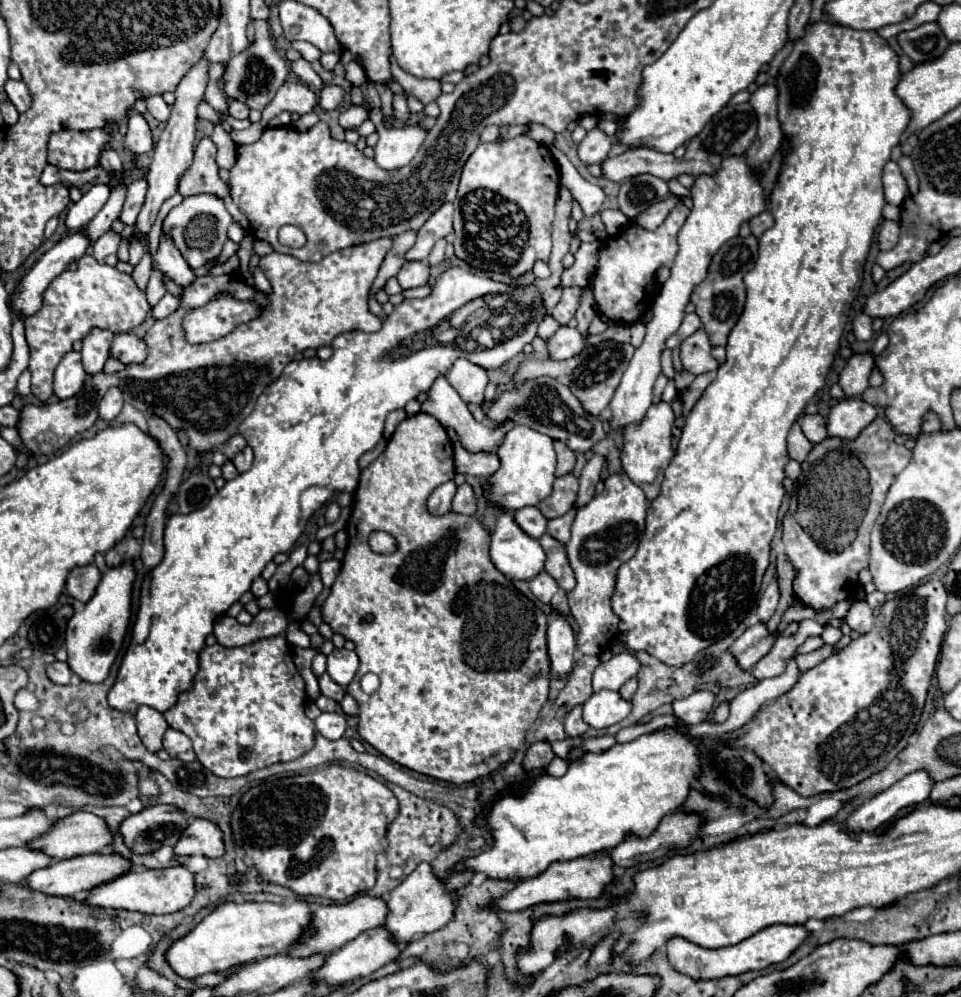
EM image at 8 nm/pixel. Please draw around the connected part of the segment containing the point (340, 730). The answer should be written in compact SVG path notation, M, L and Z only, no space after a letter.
M321 713L315 719L315 731L331 741L341 739L345 729L347 729L347 723L345 723L345 717L341 713Z

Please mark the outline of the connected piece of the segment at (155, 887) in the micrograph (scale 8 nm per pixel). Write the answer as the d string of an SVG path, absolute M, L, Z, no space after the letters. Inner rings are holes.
M175 865L167 869L129 869L127 873L115 877L113 881L107 881L91 889L83 903L101 909L127 909L149 915L165 915L187 907L193 897L195 897L193 873L189 873L189 869L183 865Z

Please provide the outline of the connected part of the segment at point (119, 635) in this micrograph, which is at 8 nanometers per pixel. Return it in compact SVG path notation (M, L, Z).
M123 561L117 567L109 567L103 575L95 595L87 601L83 611L77 611L65 631L65 647L69 653L69 667L75 675L89 683L101 683L107 679L111 665L115 663L131 619L131 591L135 583L133 561Z

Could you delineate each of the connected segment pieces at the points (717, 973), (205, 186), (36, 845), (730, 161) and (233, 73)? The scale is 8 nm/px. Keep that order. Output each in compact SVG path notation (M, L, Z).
M771 925L731 947L721 947L721 949L709 951L705 947L697 947L695 943L691 943L683 937L669 939L665 947L667 947L667 959L675 971L679 971L695 981L701 981L701 979L707 981L707 979L721 979L727 975L741 975L747 971L765 969L773 963L781 963L803 943L805 937L807 937L807 929L803 925Z
M203 137L195 147L195 161L191 169L181 177L179 193L183 197L197 193L213 193L217 197L227 195L227 185L219 179L219 167L215 163L217 147L211 137Z
M77 811L65 819L57 819L51 829L47 829L47 833L43 833L43 837L37 837L35 841L29 841L27 847L47 853L51 859L71 859L71 857L79 857L79 855L89 855L89 853L101 853L103 849L107 849L111 843L111 833L105 825L105 821L93 813L85 813L85 811Z
M735 155L723 159L721 171L715 177L701 175L693 187L693 209L679 231L679 251L675 265L671 267L671 277L663 283L657 299L651 307L651 321L645 325L647 335L641 347L635 351L627 371L621 377L621 383L611 399L611 427L625 429L627 425L639 425L653 399L653 385L661 373L661 353L665 341L679 329L685 317L685 305L691 301L691 291L707 277L709 263L719 247L739 235L741 223L747 223L751 217L757 217L765 211L765 193L761 181L745 163L745 155Z
M257 19L257 21L253 21L253 27L255 27L255 43L249 45L249 49L245 53L239 53L229 61L223 77L225 77L225 93L229 97L247 103L249 109L263 111L275 97L277 89L285 83L289 67L287 67L287 61L277 55L273 43L269 39L267 21Z

